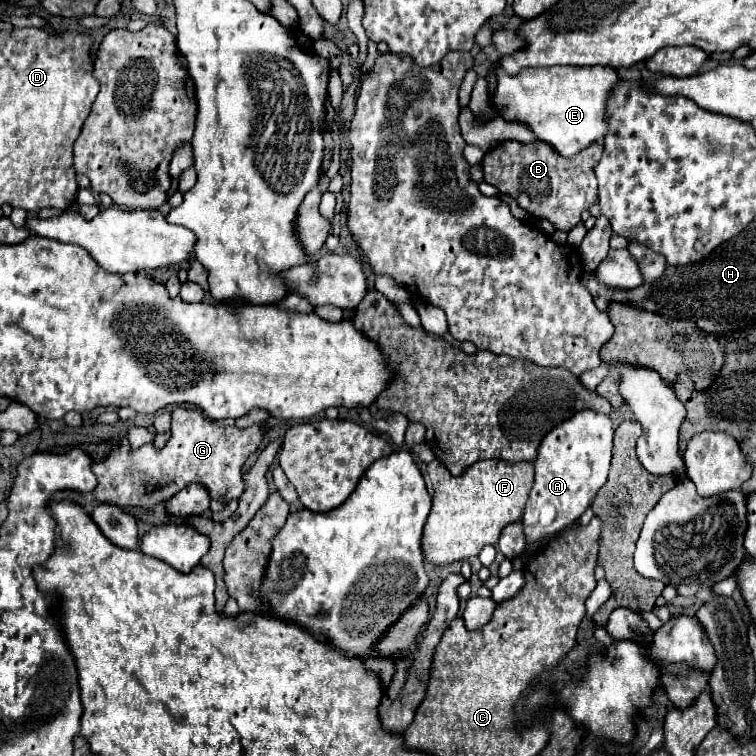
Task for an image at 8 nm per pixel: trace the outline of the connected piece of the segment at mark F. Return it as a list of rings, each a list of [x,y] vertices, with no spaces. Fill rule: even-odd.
[[[433,459],[431,463],[427,463],[427,473],[435,487],[435,495],[433,495],[433,509],[423,529],[423,553],[425,553],[427,563],[439,565],[439,567],[449,565],[453,561],[475,557],[485,545],[495,545],[503,527],[507,523],[521,519],[523,507],[525,507],[525,501],[533,483],[533,463],[529,461],[523,461],[523,463],[507,463],[503,459],[477,461],[471,467],[467,467],[463,475],[453,477],[447,471],[447,467],[443,467],[443,463]]]

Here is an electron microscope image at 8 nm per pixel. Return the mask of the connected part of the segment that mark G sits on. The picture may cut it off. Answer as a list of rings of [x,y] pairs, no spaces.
[[[177,407],[173,411],[173,431],[171,439],[167,441],[165,447],[157,449],[154,445],[141,445],[139,449],[131,449],[127,437],[121,437],[121,441],[109,451],[107,459],[101,463],[93,463],[91,469],[97,475],[97,489],[93,495],[101,503],[111,503],[111,505],[131,505],[131,507],[155,507],[157,503],[163,503],[171,499],[177,491],[181,491],[189,483],[201,483],[207,487],[211,499],[219,501],[221,499],[221,489],[243,489],[243,465],[257,451],[261,445],[263,433],[265,433],[267,423],[261,425],[251,425],[247,429],[239,429],[235,425],[229,427],[219,427],[213,421],[209,421],[199,409],[187,409],[187,407]]]

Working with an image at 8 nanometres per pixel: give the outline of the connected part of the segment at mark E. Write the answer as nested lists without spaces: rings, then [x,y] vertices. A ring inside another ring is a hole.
[[[501,67],[495,71],[495,93],[489,97],[493,109],[509,123],[521,123],[531,129],[535,139],[551,145],[559,155],[571,157],[579,153],[583,147],[589,143],[597,141],[603,137],[603,131],[607,131],[607,121],[605,121],[605,101],[613,87],[621,83],[621,77],[615,73],[611,67],[527,67],[521,69],[517,75],[509,75]]]

